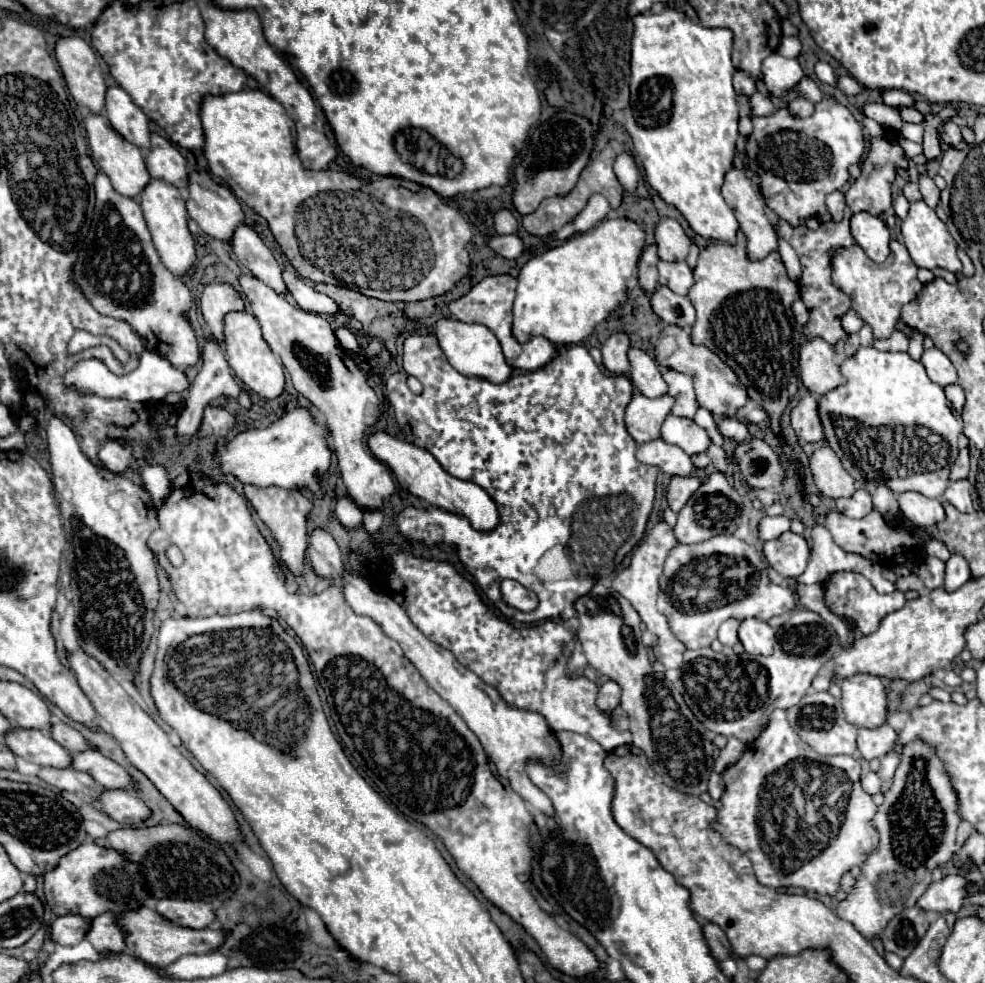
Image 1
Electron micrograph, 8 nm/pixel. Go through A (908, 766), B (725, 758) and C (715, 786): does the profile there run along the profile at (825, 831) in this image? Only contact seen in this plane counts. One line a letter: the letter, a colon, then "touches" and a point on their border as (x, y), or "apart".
A: touches (878, 835)
B: touches (736, 762)
C: touches (723, 786)

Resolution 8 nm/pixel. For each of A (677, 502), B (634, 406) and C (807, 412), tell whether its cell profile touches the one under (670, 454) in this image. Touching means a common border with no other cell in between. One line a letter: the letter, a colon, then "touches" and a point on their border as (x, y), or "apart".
A: touches (680, 476)
B: touches (649, 441)
C: apart

